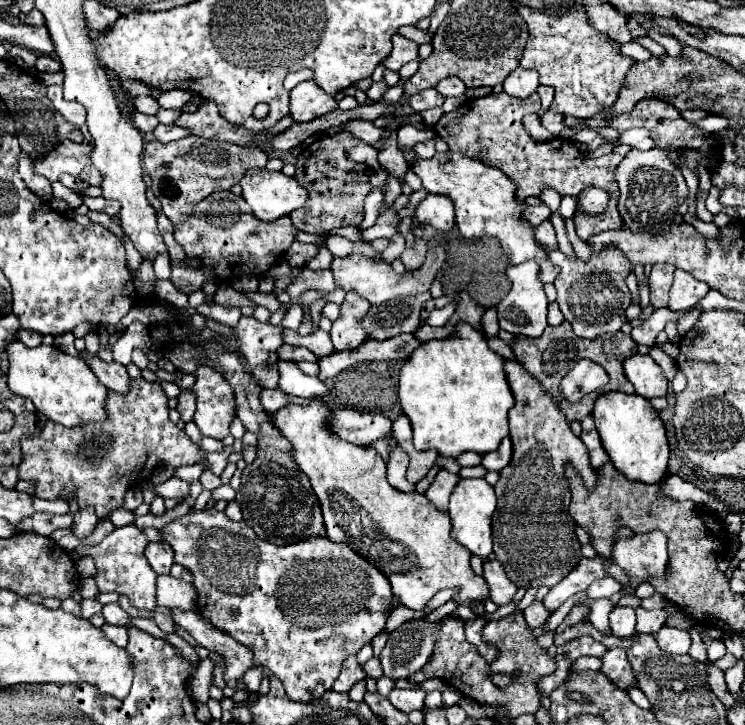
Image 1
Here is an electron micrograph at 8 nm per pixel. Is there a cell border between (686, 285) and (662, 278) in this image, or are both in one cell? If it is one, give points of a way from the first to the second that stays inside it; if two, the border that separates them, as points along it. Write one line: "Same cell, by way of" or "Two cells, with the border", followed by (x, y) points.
Two cells, with the border (668, 307), (669, 293), (673, 284), (673, 275), (677, 269)

